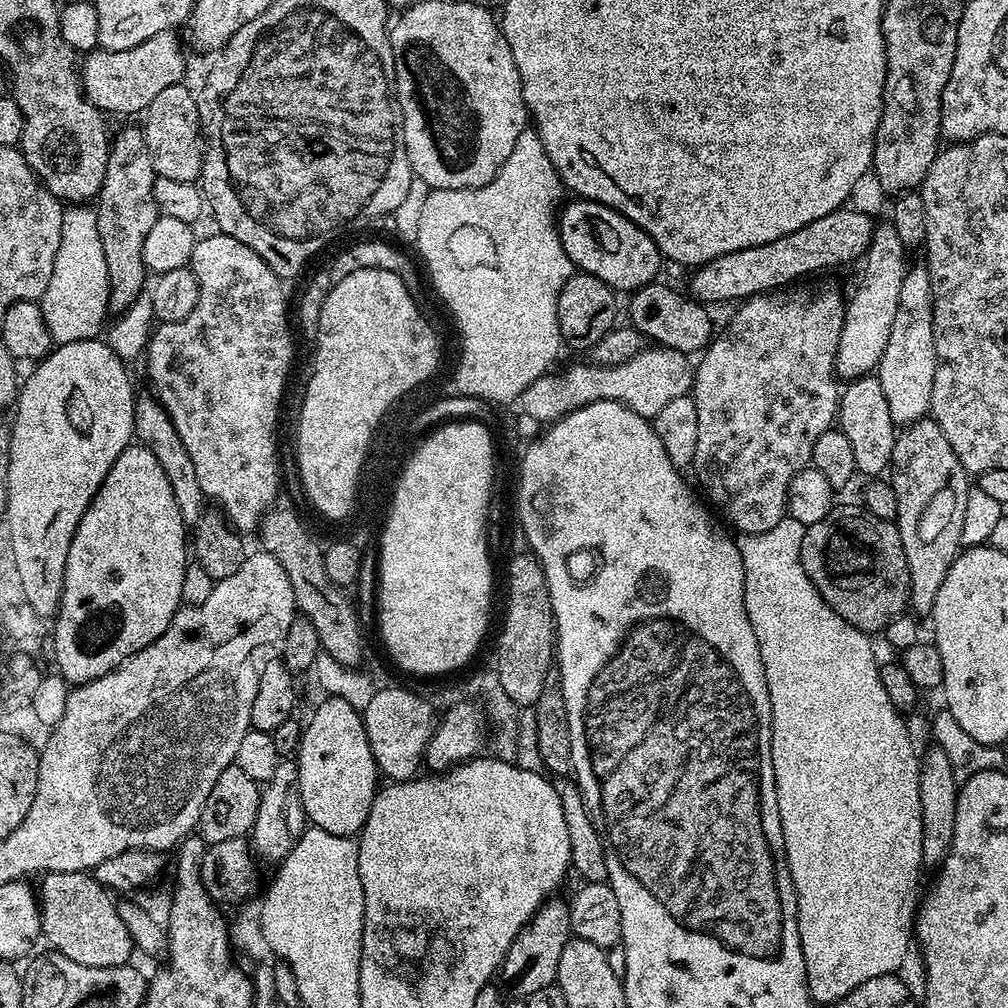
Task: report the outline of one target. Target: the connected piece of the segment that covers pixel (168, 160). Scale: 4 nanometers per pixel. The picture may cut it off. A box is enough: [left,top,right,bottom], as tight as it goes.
[142,82,204,184]

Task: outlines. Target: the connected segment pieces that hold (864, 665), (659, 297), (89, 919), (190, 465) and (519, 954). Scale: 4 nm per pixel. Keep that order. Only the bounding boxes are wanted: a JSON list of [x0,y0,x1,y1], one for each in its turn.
[[739,518,925,1006],[627,282,714,354],[38,872,134,968],[134,395,206,526],[502,898,573,998]]

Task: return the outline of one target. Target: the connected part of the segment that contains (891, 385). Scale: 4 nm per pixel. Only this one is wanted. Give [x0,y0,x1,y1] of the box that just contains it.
[878,262,936,426]

